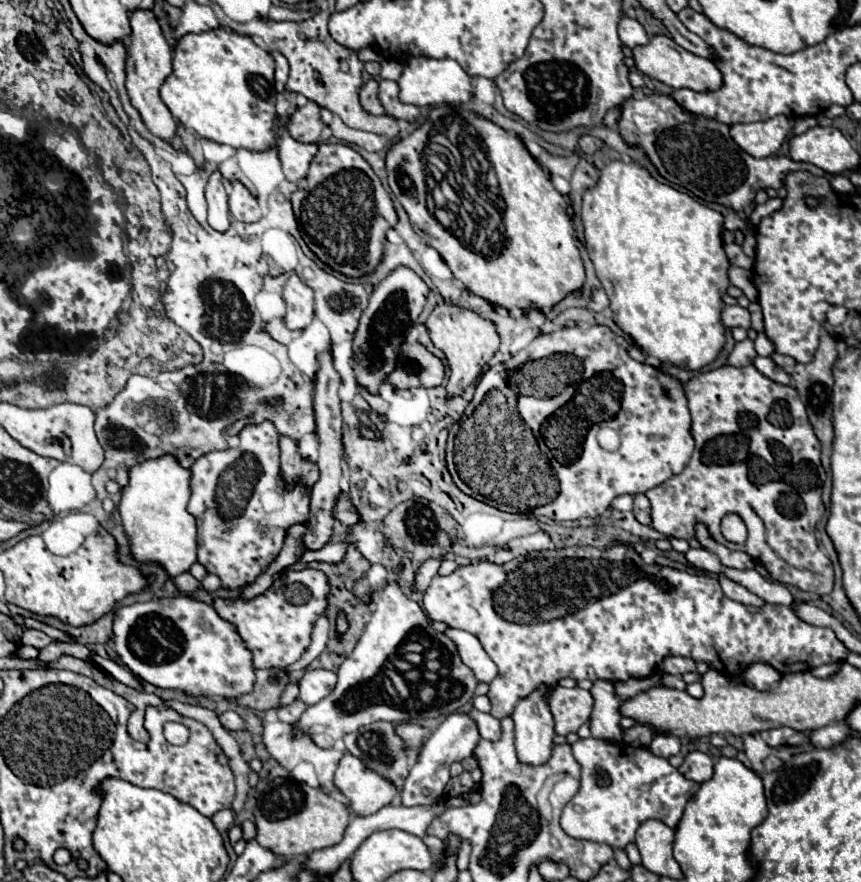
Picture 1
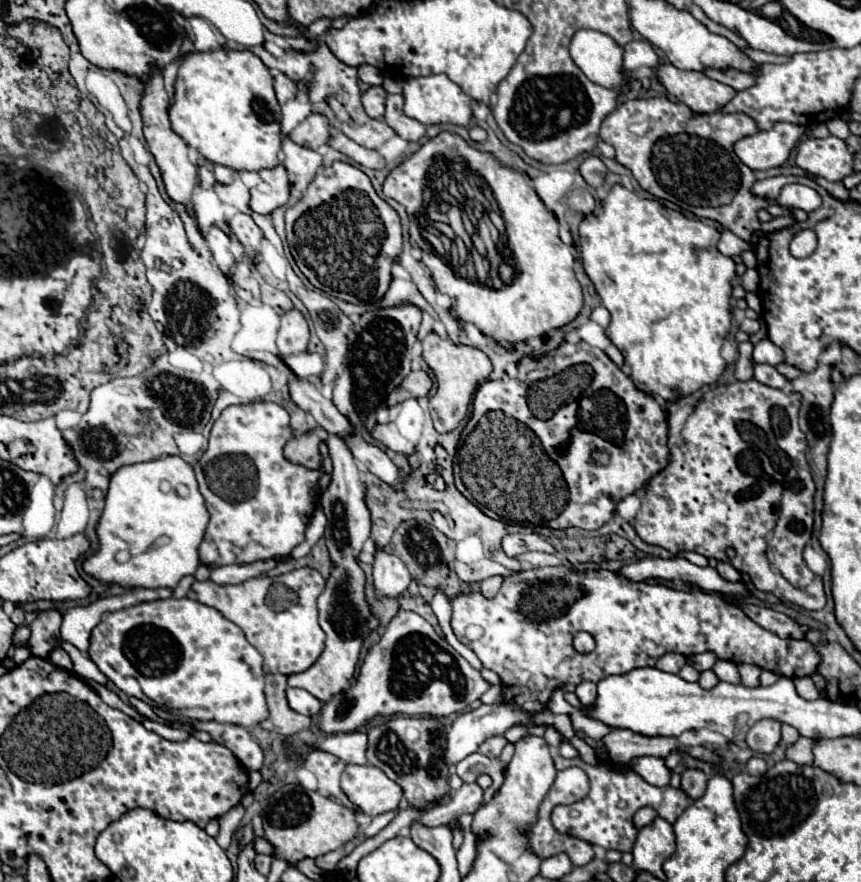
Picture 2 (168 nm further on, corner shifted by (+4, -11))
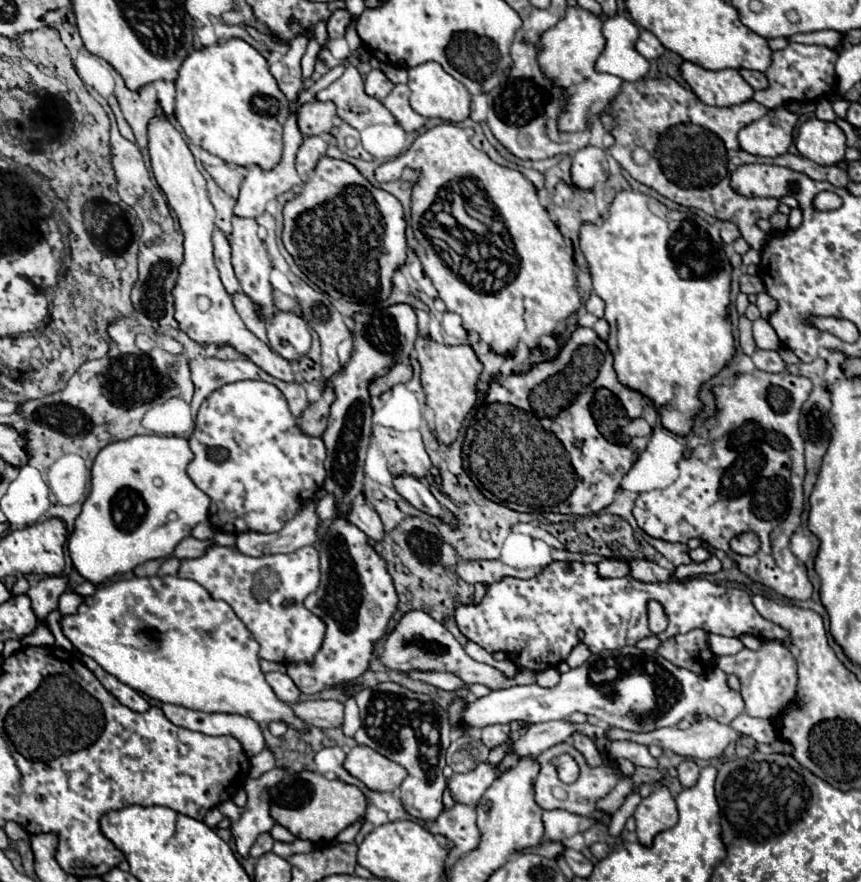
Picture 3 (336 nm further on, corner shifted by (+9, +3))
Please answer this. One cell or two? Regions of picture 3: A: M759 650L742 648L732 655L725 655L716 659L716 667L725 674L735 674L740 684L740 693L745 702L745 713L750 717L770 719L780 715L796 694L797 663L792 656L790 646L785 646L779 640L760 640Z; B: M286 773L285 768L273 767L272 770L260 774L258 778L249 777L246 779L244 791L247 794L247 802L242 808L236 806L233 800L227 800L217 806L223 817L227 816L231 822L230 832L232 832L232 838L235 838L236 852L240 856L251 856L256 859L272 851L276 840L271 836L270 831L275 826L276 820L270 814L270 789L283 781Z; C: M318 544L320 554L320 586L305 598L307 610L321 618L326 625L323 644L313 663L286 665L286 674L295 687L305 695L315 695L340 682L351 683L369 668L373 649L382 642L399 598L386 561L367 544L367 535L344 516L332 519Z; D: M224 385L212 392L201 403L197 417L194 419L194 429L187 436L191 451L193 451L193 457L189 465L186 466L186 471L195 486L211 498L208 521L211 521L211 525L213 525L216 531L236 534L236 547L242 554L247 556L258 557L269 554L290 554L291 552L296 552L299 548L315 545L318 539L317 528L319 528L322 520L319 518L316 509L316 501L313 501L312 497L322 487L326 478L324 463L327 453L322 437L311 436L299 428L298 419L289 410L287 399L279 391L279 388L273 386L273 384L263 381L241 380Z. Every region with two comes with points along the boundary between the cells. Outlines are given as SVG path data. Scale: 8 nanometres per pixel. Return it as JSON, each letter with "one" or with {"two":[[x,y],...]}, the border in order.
{"A":"one","B":{"two":[[269,832],[263,831],[254,840],[249,849],[250,855]]},"C":"one","D":{"two":[[311,499],[305,500],[277,531],[263,532],[249,529],[241,531],[237,535]]}}

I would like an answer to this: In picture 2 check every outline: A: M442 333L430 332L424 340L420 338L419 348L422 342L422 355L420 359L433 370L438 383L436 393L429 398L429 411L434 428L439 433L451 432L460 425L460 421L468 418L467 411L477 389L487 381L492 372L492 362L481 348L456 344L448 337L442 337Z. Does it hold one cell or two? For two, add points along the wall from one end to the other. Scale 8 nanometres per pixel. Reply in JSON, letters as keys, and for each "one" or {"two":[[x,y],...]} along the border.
{"A":"one"}

